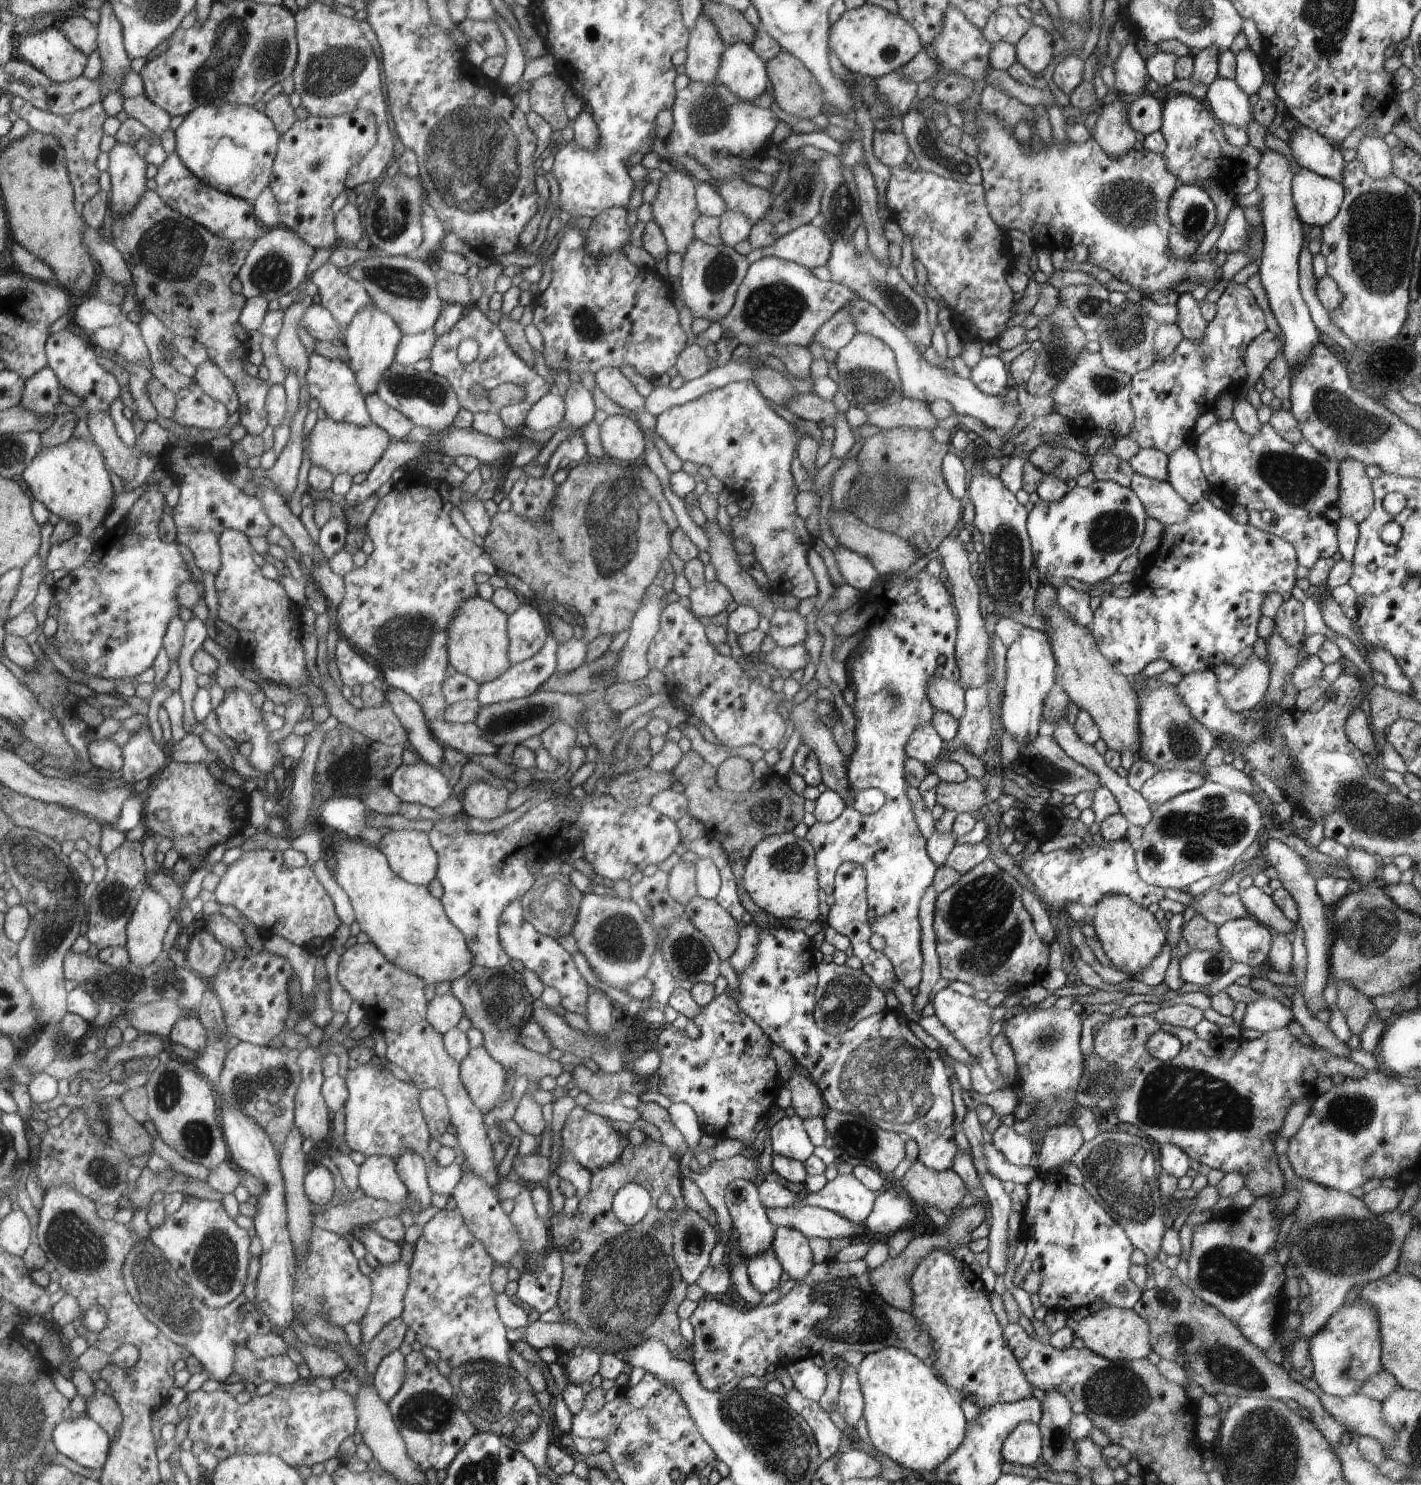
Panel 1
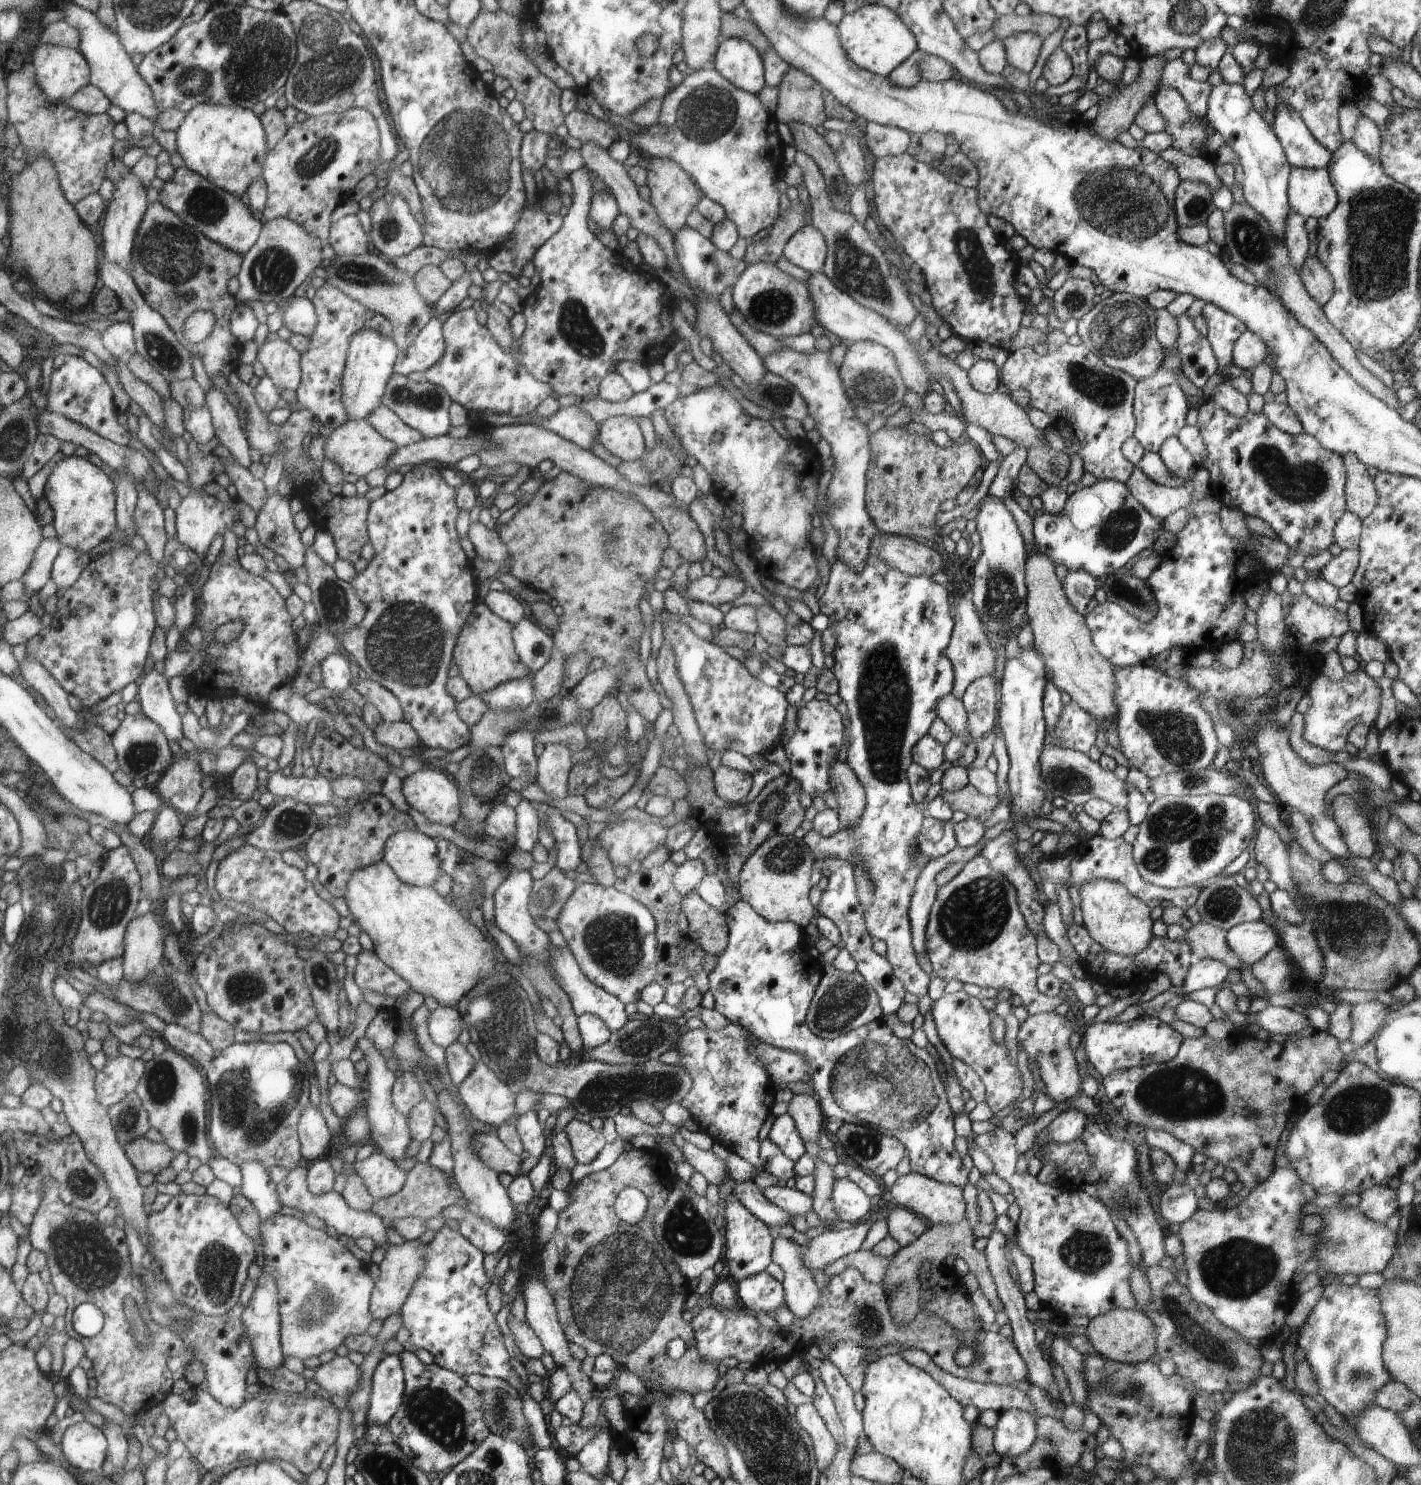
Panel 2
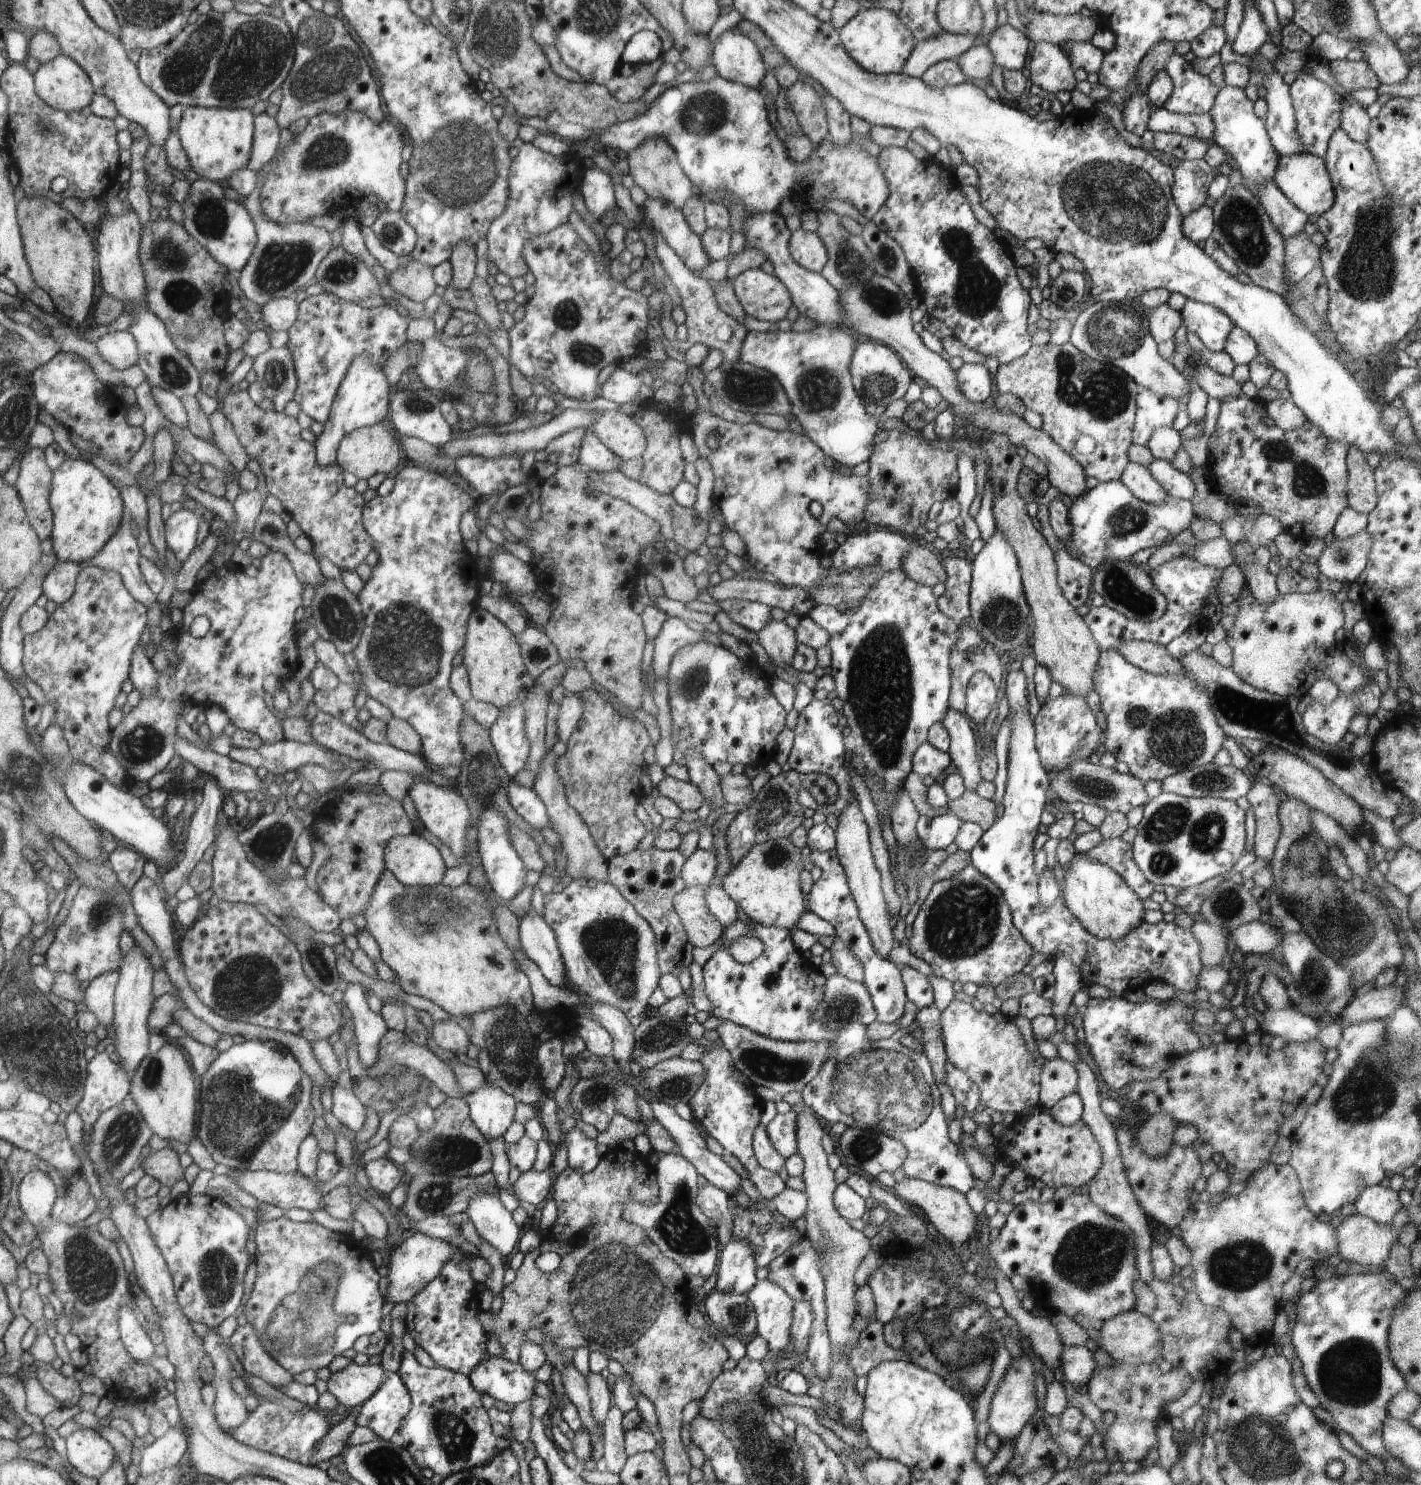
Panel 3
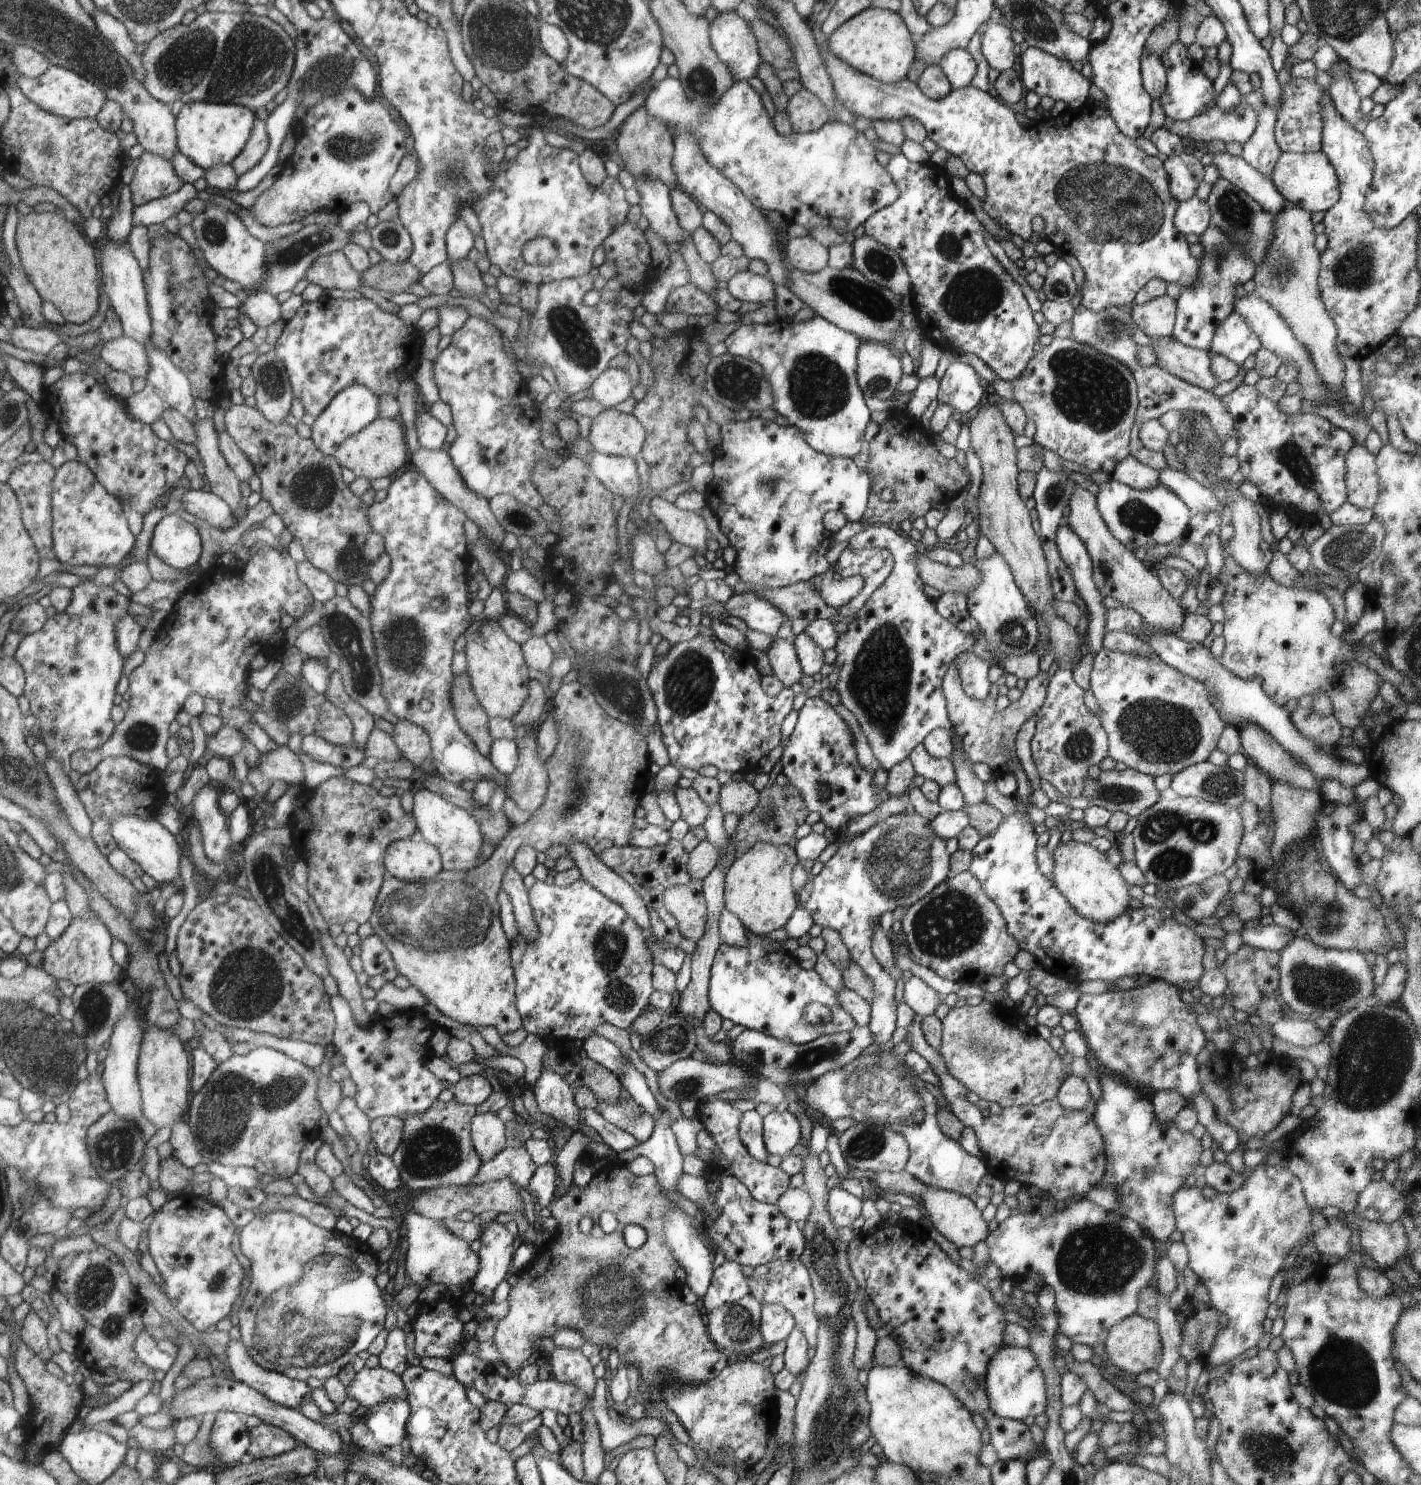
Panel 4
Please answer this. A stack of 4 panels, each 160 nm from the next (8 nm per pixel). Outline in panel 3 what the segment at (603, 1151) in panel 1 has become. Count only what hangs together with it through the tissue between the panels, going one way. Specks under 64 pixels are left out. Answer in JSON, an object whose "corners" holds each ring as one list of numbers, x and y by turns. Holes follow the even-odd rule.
{"corners":[[578,1127,573,1128,566,1139,568,1147,568,1167,582,1174,592,1172,599,1164,596,1139,588,1139]]}

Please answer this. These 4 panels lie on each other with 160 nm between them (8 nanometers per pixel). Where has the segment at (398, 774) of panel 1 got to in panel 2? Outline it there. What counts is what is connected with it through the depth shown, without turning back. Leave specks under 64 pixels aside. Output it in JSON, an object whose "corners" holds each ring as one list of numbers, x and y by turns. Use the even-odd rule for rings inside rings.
{"corners":[[422,767,402,782,401,792,409,806,422,812,430,822,454,828,461,817,461,795,446,774]]}

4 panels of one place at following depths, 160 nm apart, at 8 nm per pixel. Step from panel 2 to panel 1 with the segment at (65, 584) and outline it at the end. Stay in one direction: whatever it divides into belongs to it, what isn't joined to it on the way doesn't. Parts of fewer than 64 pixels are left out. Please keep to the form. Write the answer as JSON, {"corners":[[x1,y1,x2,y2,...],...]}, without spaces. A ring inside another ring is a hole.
{"corners":[[74,535,68,540,58,544,52,544,46,560,46,568,54,572,62,568,66,572,72,572,80,568,85,560,92,554,95,543,80,535]]}

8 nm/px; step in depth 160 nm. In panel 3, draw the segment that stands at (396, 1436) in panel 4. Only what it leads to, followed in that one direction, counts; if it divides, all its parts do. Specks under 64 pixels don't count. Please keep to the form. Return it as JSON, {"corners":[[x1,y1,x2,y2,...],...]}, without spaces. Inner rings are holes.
{"corners":[[387,1371,384,1384,358,1410,355,1424,368,1427,378,1439,389,1441,400,1432,414,1401,399,1371]]}

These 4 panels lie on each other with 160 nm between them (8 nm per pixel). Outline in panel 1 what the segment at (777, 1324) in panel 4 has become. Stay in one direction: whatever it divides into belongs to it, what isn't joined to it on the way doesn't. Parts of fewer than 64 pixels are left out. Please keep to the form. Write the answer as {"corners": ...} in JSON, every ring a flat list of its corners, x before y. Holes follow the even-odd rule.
{"corners":[[771,1248,747,1262,748,1278,752,1286,759,1290,762,1295,776,1290,782,1272,783,1268]]}

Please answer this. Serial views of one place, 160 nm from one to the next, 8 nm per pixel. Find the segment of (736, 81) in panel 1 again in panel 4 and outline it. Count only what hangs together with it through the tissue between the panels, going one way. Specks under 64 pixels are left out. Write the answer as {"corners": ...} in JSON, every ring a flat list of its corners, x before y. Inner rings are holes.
{"corners":[[735,10,721,12,711,22,710,34,711,45,731,69,736,81,755,77,763,59,750,23]]}

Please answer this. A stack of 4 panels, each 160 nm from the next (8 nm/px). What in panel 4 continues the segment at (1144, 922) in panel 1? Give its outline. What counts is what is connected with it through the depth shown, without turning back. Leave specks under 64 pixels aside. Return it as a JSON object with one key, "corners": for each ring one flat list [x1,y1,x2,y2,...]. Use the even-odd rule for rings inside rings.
{"corners":[[1073,839,1066,843,1060,842,1054,850,1053,859,1051,881,1078,914,1099,923,1107,923,1129,907,1129,884,1120,875,1117,866,1092,844,1079,843]]}

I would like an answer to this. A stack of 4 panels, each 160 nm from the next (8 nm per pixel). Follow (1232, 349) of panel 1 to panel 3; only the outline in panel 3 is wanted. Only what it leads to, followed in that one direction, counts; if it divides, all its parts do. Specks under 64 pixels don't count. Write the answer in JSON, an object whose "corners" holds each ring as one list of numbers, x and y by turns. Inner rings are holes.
{"corners":[[1186,299,1180,312,1188,333,1203,340,1211,351,1223,351,1228,335,1235,327,1227,314,1215,306,1192,299],[1140,389,1136,404,1132,440,1134,445,1140,446,1147,446,1148,439,1156,429,1172,427,1176,414,1183,408,1172,397,1161,397,1148,389]]}

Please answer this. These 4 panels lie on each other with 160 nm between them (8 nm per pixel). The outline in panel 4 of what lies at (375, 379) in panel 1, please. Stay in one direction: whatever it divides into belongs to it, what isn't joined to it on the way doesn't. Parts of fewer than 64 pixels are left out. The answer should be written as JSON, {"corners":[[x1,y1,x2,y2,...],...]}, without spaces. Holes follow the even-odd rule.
{"corners":[[354,384,331,401,331,404,315,418,311,426,311,439,319,447,320,452,326,456,334,456,336,449,353,434,359,433,366,425,378,418,379,398,364,384]]}

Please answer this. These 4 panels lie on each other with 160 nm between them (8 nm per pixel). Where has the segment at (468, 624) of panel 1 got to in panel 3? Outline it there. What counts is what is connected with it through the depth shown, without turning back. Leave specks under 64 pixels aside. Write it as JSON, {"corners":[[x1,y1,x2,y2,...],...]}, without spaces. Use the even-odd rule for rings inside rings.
{"corners":[[478,607,470,616,467,644,464,645,463,665,468,671,471,696,499,709,522,705,532,690,534,680,520,649,514,632,491,611]]}

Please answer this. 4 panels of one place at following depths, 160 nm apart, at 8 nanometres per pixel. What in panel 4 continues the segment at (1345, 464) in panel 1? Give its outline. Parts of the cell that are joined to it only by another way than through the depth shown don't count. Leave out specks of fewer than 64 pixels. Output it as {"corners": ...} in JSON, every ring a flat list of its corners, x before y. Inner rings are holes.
{"corners":[[1354,444,1345,456,1347,501,1361,509,1374,507,1378,502,1379,476,1375,456,1364,444]]}

